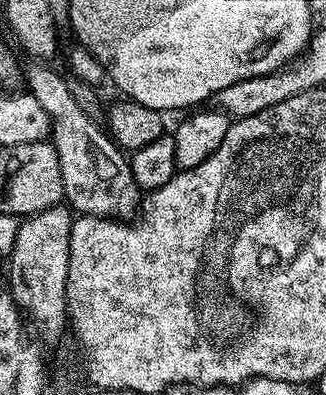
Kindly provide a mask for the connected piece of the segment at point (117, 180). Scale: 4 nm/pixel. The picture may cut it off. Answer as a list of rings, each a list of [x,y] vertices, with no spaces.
[[[45,63],[30,66],[24,70],[23,81],[29,94],[39,99],[39,107],[43,107],[53,121],[51,143],[59,155],[64,200],[69,209],[87,217],[132,218],[143,204],[143,193],[133,181],[130,158],[108,132],[102,126],[100,129],[93,122],[94,118],[75,103],[75,95],[71,95],[66,78],[61,78]]]

